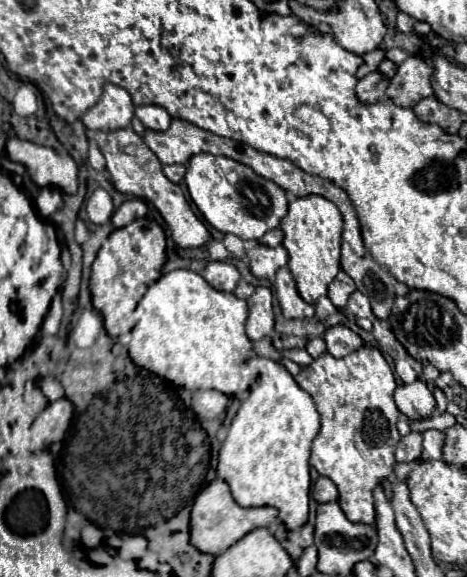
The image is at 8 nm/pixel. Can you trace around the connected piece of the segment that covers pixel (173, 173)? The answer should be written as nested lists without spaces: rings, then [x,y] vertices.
[[[165,165],[163,167],[163,173],[165,173],[165,177],[169,179],[169,181],[173,181],[173,183],[181,183],[183,181],[183,175],[185,175],[185,165]]]

